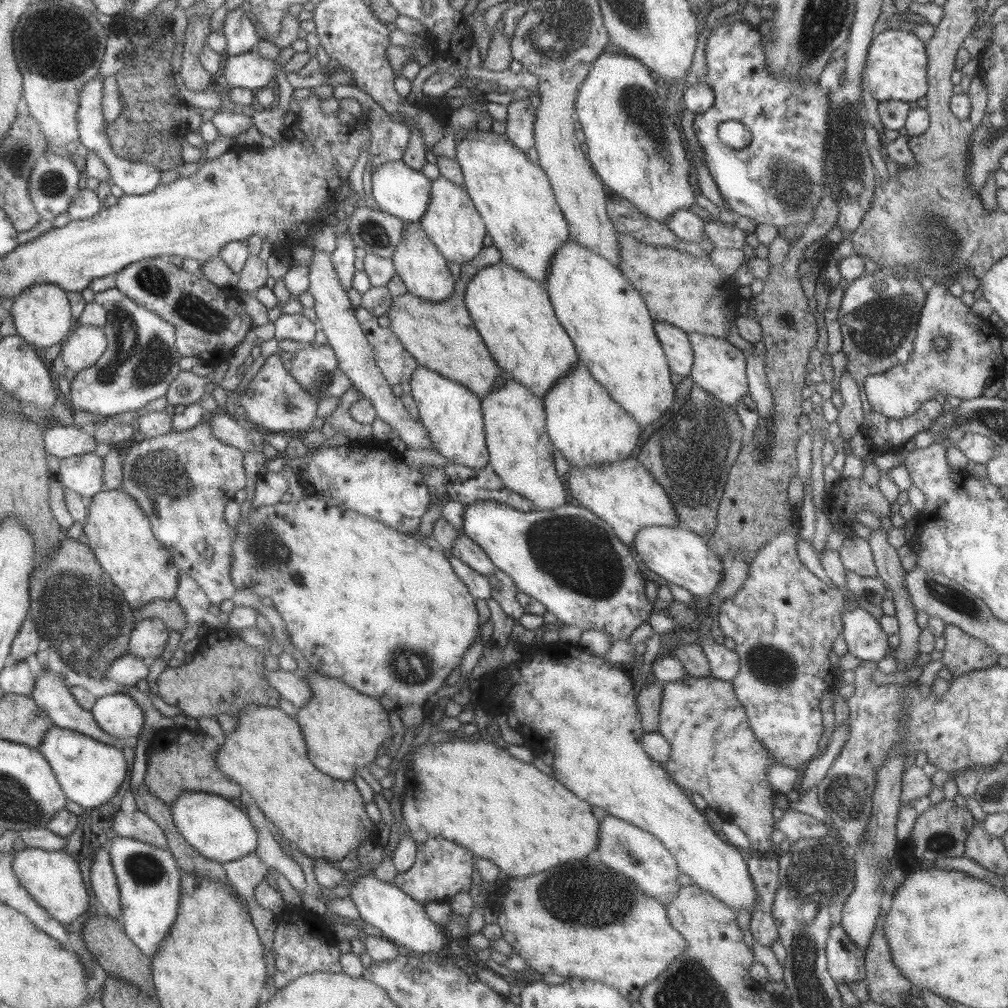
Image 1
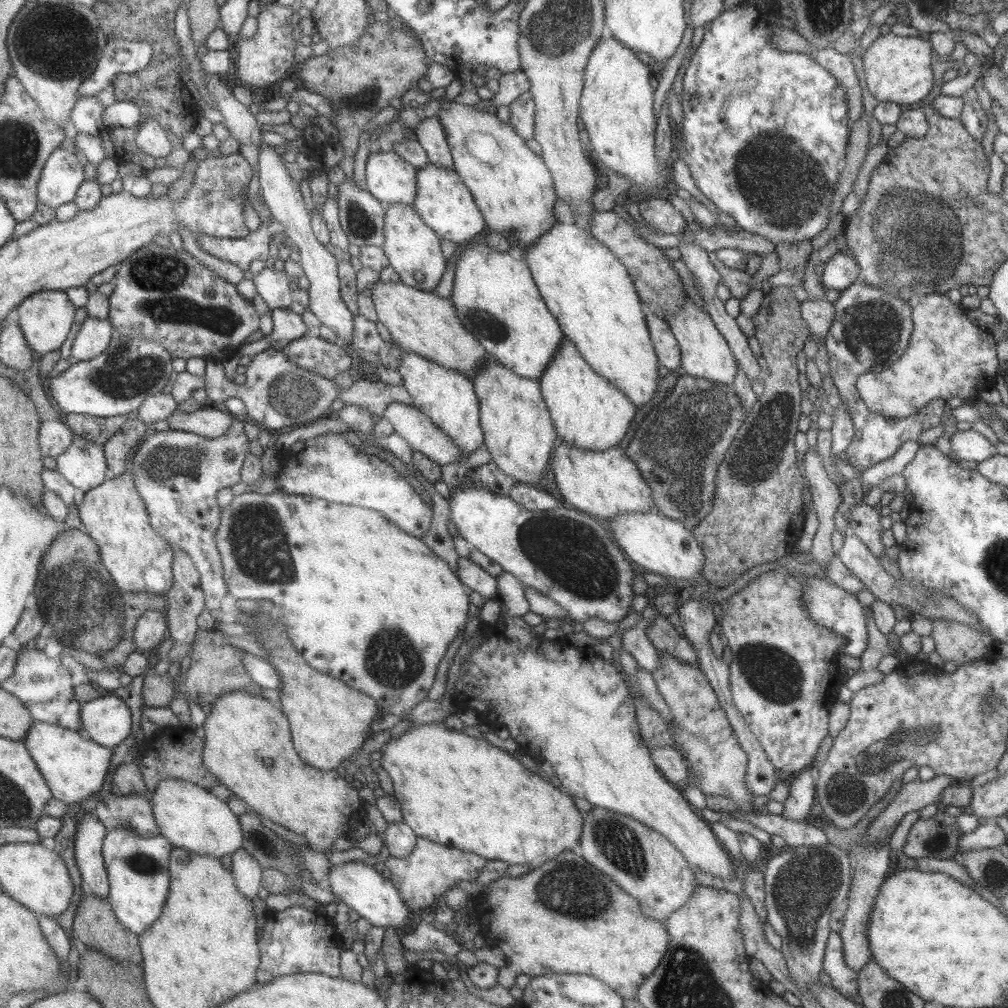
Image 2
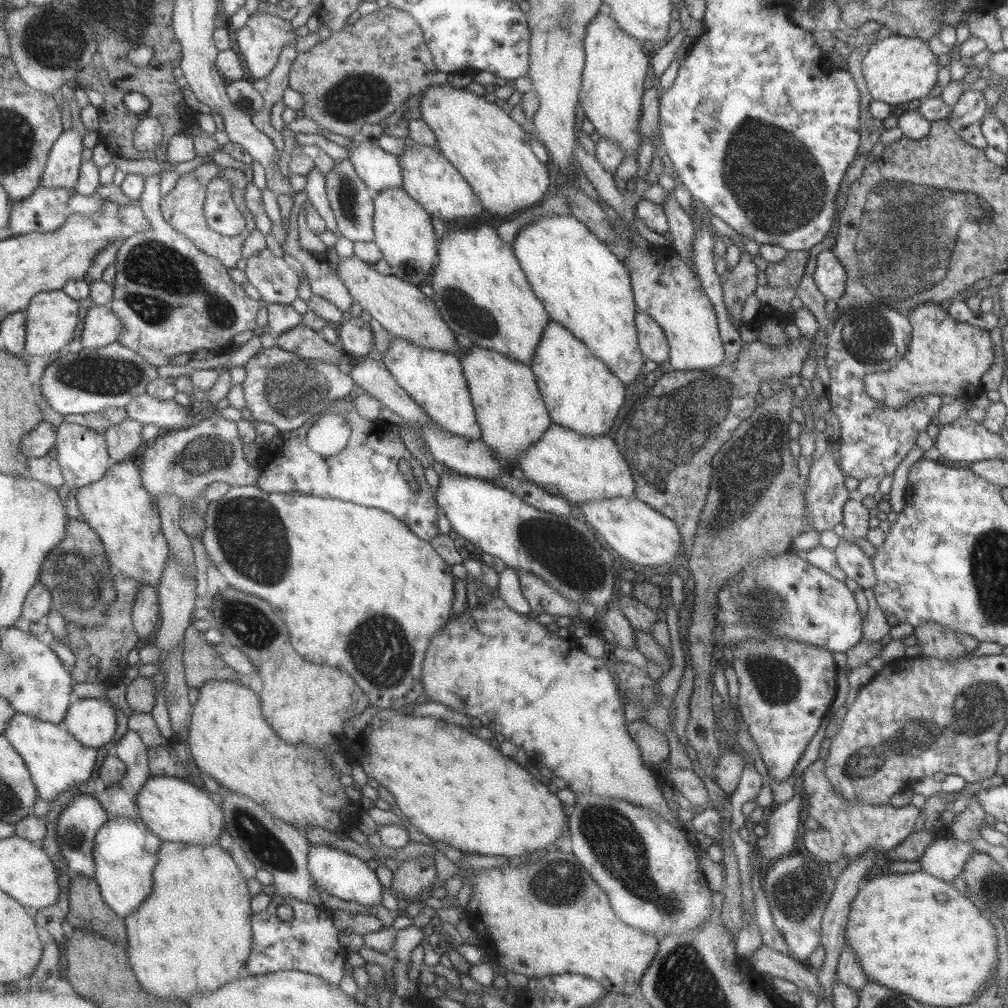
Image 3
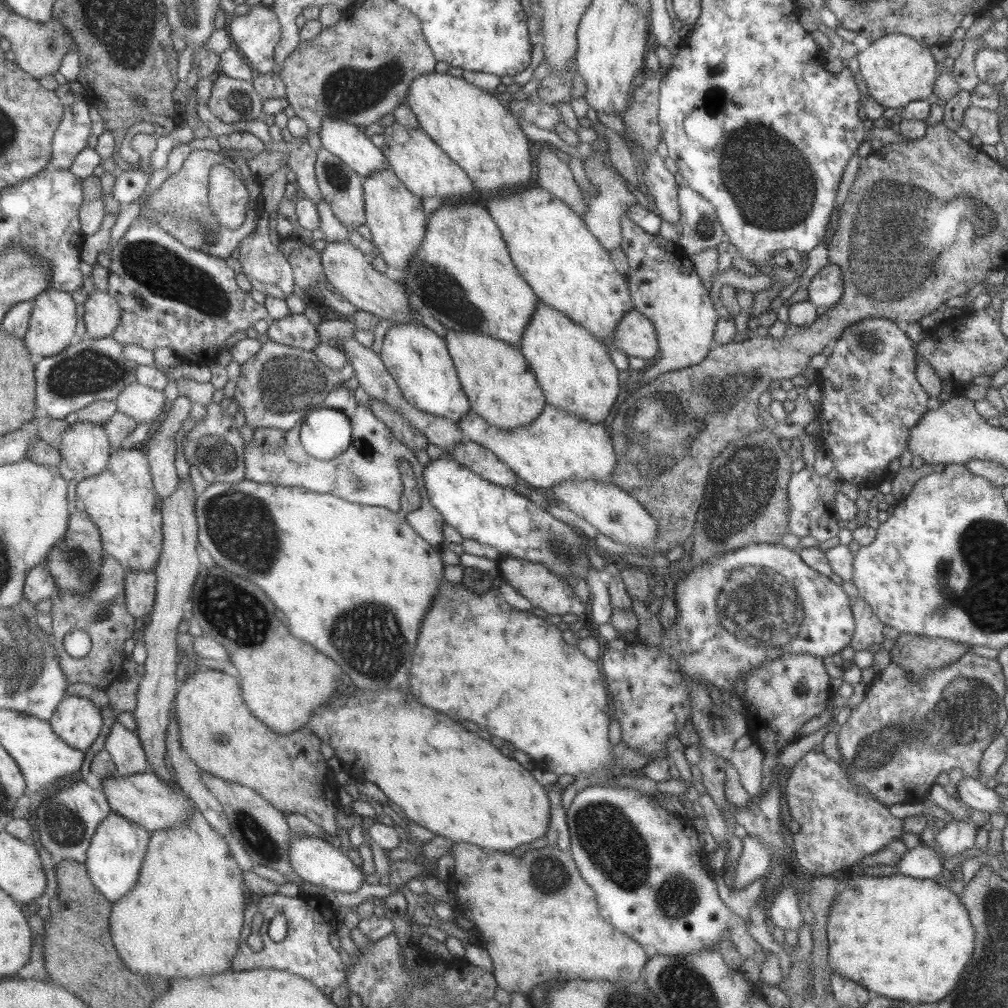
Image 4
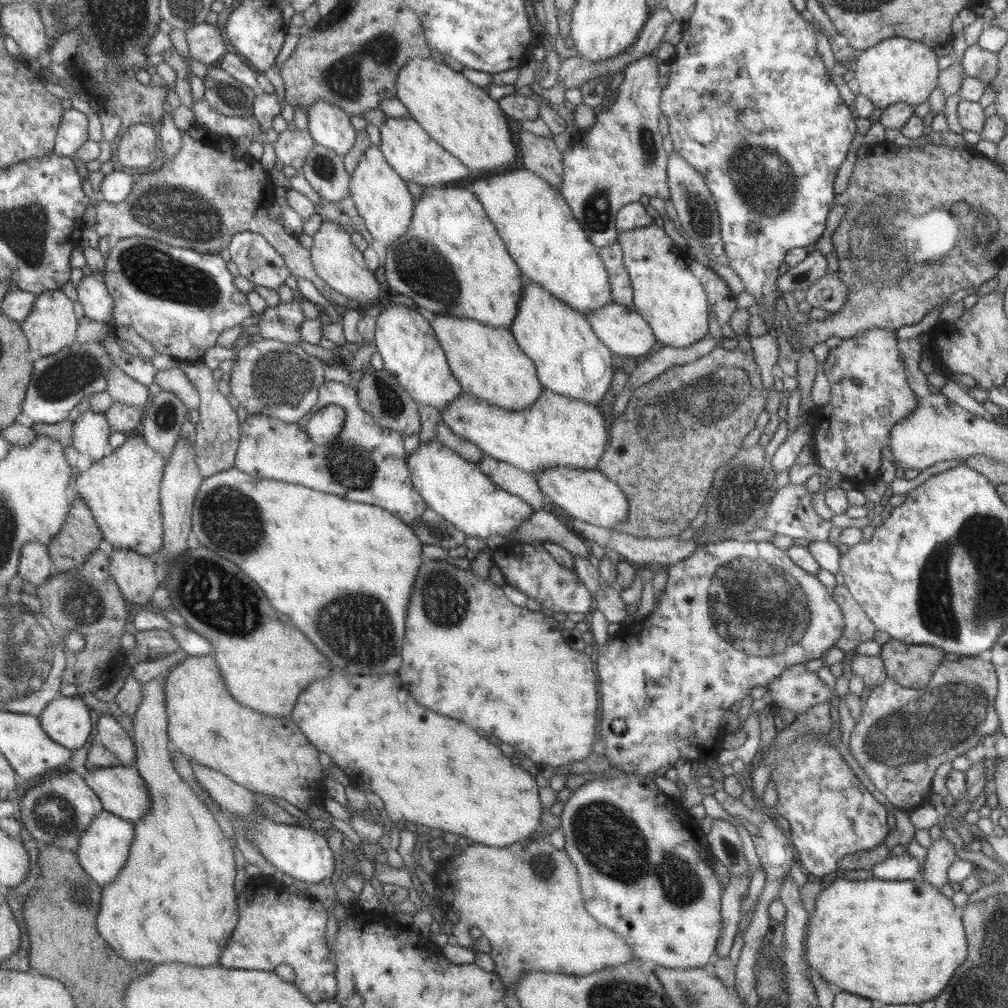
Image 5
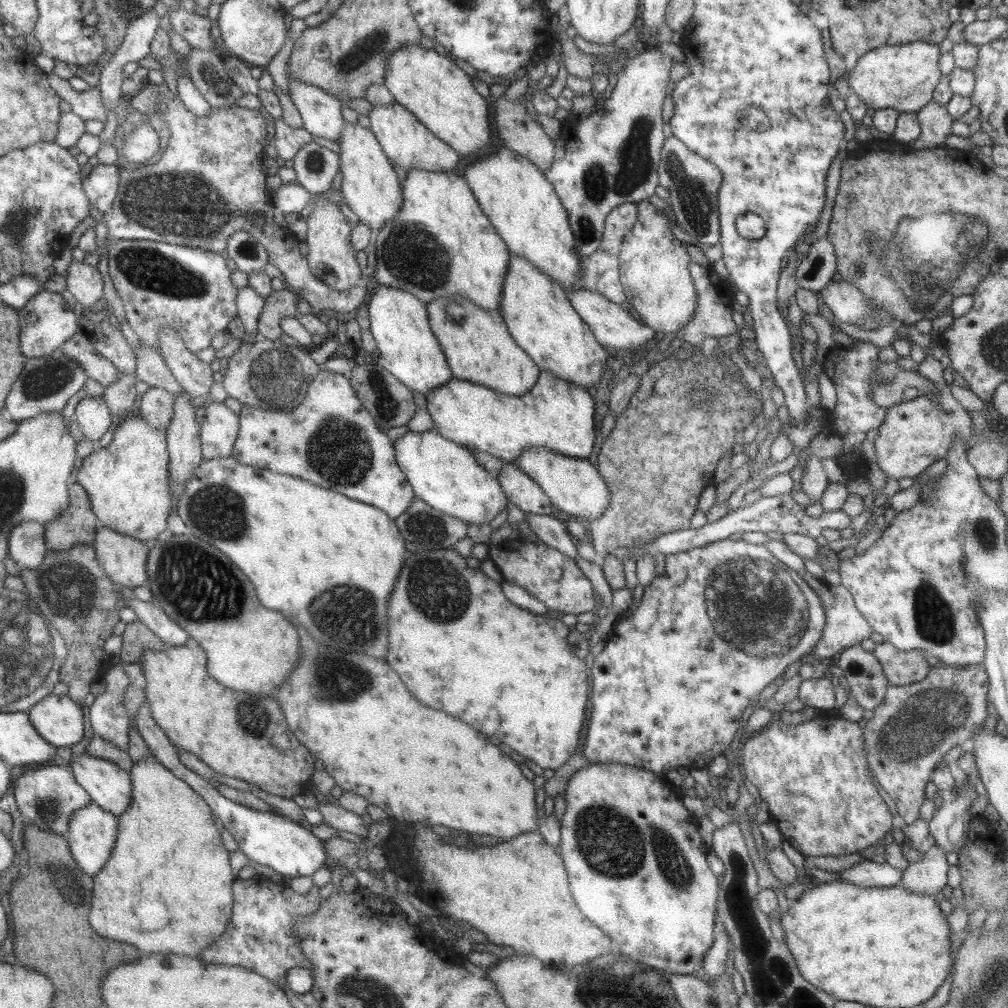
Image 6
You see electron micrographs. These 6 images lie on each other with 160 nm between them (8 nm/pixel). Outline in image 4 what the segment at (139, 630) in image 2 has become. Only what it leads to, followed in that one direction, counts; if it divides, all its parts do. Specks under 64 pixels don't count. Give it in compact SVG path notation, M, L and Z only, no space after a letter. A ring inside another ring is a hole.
M132 448L113 450L109 467L105 471L87 477L77 484L77 496L84 504L84 510L100 528L105 553L114 556L127 569L126 601L130 613L135 618L143 618L145 614L152 613L158 595L158 576L154 570L158 567L164 549L164 516L154 484L154 474L151 471L148 454L145 454L143 450Z

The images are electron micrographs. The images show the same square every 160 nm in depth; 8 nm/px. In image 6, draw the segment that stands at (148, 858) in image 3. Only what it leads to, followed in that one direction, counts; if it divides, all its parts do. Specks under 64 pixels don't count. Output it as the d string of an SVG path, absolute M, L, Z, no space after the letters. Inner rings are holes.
M95 801L75 812L69 825L67 839L75 860L87 874L94 876L105 866L115 848L118 832L119 816L101 808Z

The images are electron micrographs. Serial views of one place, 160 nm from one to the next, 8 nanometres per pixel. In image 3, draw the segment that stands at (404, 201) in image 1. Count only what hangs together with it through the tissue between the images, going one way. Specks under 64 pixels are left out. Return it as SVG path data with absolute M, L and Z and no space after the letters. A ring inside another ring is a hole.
M374 140L346 145L347 158L372 198L384 188L402 186L398 157L383 151Z

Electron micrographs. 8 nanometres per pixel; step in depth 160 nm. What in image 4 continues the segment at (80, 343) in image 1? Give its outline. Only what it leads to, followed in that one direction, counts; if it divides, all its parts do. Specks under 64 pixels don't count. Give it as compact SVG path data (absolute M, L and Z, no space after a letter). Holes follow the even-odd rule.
M97 289L87 296L83 316L87 328L86 337L111 337L122 323L122 308L118 300L110 293Z

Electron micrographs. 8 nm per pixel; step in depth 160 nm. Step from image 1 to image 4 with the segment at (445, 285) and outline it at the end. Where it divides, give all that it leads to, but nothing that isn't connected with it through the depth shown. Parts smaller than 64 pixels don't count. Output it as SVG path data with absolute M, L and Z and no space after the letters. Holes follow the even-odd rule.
M390 167L370 172L362 179L362 197L364 202L365 226L371 233L371 240L387 266L404 272L408 260L425 234L426 217L421 207L421 198L409 192L405 185L393 174Z

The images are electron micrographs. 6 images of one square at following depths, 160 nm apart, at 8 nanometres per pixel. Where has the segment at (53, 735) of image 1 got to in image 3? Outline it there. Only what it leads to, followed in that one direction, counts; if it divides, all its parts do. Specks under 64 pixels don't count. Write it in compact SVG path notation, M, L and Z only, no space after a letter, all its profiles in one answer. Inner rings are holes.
M17 711L4 735L11 741L23 760L26 760L39 796L45 800L56 799L63 790L87 782L95 772L99 750L81 744L63 724L39 720Z

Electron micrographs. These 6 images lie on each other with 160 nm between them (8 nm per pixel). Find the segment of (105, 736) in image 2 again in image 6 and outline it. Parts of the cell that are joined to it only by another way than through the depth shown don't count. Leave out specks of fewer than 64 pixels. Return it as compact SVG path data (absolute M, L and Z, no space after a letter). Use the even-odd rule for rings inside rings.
M53 692L28 713L31 722L47 742L65 748L83 742L86 735L83 706L69 695L59 696Z

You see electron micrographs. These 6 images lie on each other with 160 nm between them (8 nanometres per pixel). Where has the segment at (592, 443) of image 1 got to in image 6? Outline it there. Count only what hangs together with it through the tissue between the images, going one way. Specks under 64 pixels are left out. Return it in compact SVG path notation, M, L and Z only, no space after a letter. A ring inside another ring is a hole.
M510 254L502 284L499 314L511 338L539 370L552 372L586 389L594 385L599 380L599 374L607 368L607 353L595 340L587 324L571 308L562 286L516 254Z

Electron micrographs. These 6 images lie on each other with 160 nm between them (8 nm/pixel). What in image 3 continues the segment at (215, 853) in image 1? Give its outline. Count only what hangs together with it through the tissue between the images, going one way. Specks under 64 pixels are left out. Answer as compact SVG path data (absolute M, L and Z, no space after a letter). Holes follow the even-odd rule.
M151 775L137 795L136 804L146 826L163 841L210 845L218 843L226 829L222 807L218 808L201 787L179 777Z

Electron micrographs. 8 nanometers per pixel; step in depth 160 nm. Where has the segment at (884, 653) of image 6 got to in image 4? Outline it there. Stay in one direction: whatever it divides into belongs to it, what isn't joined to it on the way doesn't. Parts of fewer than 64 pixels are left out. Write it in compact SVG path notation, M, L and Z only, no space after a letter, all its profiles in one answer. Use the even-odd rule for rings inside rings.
M899 633L888 651L890 660L905 666L915 677L955 662L971 646L943 639Z

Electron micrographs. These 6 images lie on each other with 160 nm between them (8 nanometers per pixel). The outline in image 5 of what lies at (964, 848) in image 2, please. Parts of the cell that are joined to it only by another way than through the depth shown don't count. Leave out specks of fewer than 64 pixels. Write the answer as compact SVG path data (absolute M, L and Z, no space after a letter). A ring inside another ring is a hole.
M907 852L897 857L887 857L885 860L874 864L870 870L872 878L879 880L909 880L921 876L917 859L913 859Z

